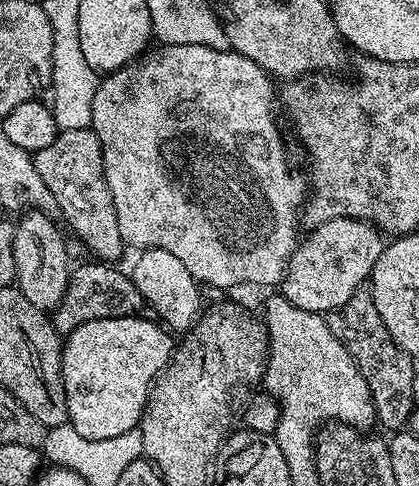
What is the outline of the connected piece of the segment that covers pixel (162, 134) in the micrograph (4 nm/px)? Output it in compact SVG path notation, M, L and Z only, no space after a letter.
M159 44L148 47L137 60L119 68L116 72L106 73L97 86L97 94L93 94L93 118L90 129L97 134L103 151L105 178L109 186L109 194L113 202L113 210L117 218L117 226L121 228L124 245L169 250L181 262L185 262L185 270L193 274L200 285L220 290L235 288L238 284L275 284L282 281L287 263L295 253L295 223L300 223L301 209L309 192L306 179L291 173L291 164L283 153L283 140L279 137L279 124L275 121L277 112L277 90L271 86L272 77L263 71L249 58L239 52L222 52L209 50L209 46L193 46L192 44Z

